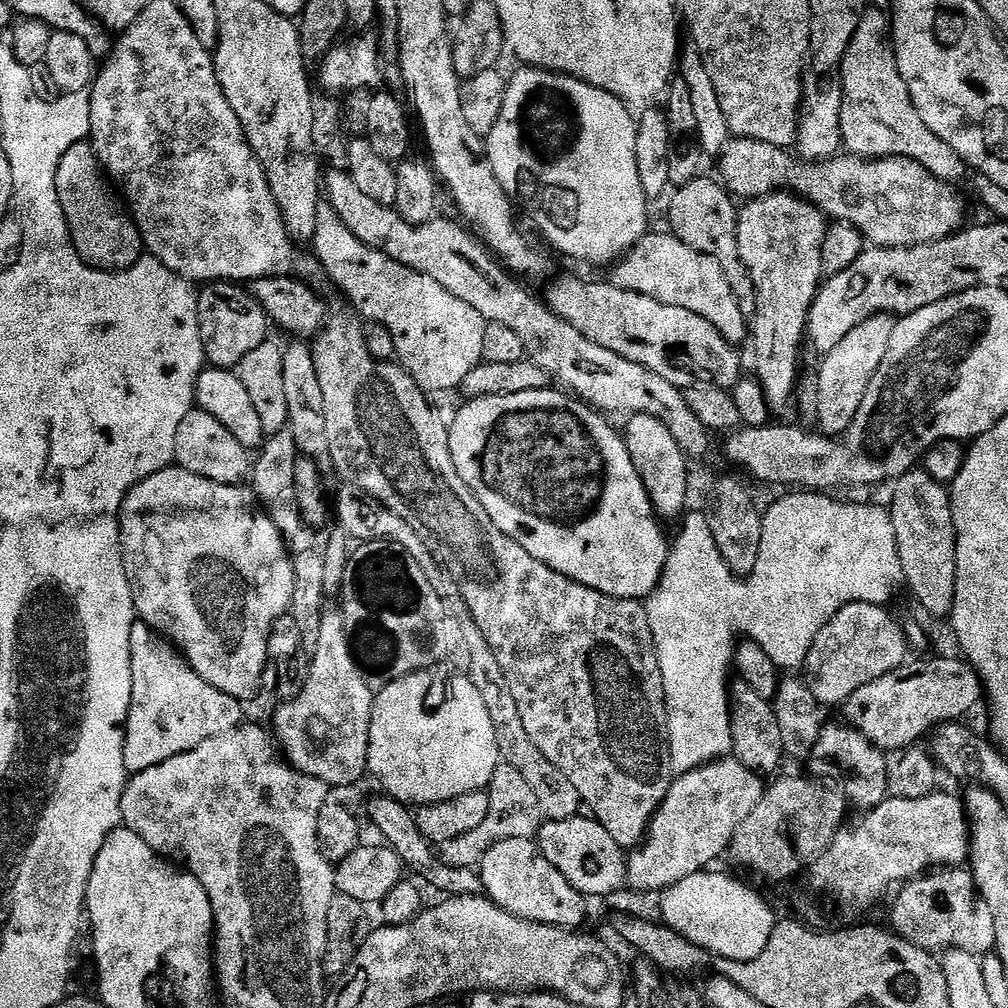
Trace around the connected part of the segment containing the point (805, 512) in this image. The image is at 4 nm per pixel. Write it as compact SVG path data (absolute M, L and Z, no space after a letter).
M792 490L789 496L784 496L781 500L776 500L769 506L768 512L763 513L764 521L762 522L762 546L758 554L758 566L746 578L735 576L726 566L714 538L710 534L710 526L706 523L705 517L696 512L689 511L683 517L684 525L680 528L676 540L671 541L668 549L668 561L664 567L664 572L660 575L658 586L647 596L644 609L650 622L650 630L654 638L654 646L658 654L658 666L662 670L662 686L664 687L664 705L668 715L668 753L670 754L670 766L676 776L686 774L695 768L701 768L704 764L711 764L713 760L723 760L732 752L732 735L730 734L730 714L728 706L730 703L730 673L734 668L736 658L736 645L738 638L747 638L758 642L770 658L782 670L788 668L805 667L808 655L812 649L814 638L842 610L847 604L879 604L887 605L888 599L895 594L904 584L904 571L902 562L898 558L898 546L894 538L894 522L892 521L891 511L887 507L879 508L878 505L872 504L843 504L840 500L831 500L831 495L821 494L816 490Z

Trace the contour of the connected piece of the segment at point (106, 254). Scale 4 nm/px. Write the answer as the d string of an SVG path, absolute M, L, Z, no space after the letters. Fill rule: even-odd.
M91 143L75 144L66 150L66 154L62 154L56 185L58 202L62 202L62 214L66 214L74 246L91 268L103 272L124 272L133 268L145 255L144 240L136 228L136 222L100 167L100 159L96 157Z

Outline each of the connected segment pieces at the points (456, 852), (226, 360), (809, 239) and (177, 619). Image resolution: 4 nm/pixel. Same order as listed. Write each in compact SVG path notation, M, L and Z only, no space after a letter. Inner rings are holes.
M500 763L494 770L492 780L486 789L490 798L490 810L486 814L486 822L470 830L470 834L462 834L462 838L454 838L454 842L439 845L438 855L447 866L475 869L482 862L486 850L490 846L498 846L498 842L506 842L510 838L533 839L539 833L541 824L545 823L542 810L538 806L538 797L530 790L530 782L514 770L514 766Z
M212 282L198 292L198 326L204 347L204 359L213 368L239 369L250 350L269 339L270 321L251 291L244 292L236 282Z
M777 190L771 196L760 196L757 200L747 201L739 209L736 218L736 233L738 234L738 250L742 262L746 266L746 270L750 274L750 278L754 282L754 290L756 291L756 315L750 324L750 345L756 351L756 372L754 372L755 379L759 380L762 390L766 394L766 402L769 409L773 413L780 412L788 403L793 403L794 393L798 388L798 379L796 380L796 366L798 364L797 357L800 354L800 343L803 345L806 340L806 333L808 330L808 315L812 309L812 303L816 297L816 293L820 291L822 277L824 271L822 270L822 238L826 238L826 230L828 229L829 221L826 219L824 213L817 210L808 200L802 196L797 196L787 190Z
M173 466L164 468L158 474L138 482L126 494L126 498L120 507L120 545L124 555L124 565L128 581L132 587L132 597L136 607L137 617L143 623L148 624L156 632L159 632L165 640L171 642L178 649L181 656L188 661L191 668L199 674L210 686L222 690L222 694L230 694L230 698L241 702L249 702L260 692L264 684L264 671L270 668L270 645L274 625L289 615L294 598L294 566L292 556L286 545L285 537L270 522L267 512L264 510L260 499L251 487L243 483L223 484L222 482L210 482L210 478L202 478L198 474L190 474L190 470Z

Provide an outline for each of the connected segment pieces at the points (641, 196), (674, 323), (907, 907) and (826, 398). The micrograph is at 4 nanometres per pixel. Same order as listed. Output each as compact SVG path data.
M517 67L513 76L507 77L508 89L502 102L502 114L498 114L498 122L494 122L494 130L486 137L486 155L494 166L494 174L506 195L512 197L528 211L528 216L540 227L540 232L561 252L572 260L585 260L588 264L608 264L619 261L649 231L648 207L650 201L642 190L642 182L638 178L638 158L634 154L637 121L632 120L629 105L619 100L606 90L598 90L586 82L573 76L565 76L562 72L548 72L544 68Z
M576 276L558 277L546 295L546 303L555 316L574 326L590 342L646 366L675 388L712 385L731 390L742 378L739 351L706 318L698 318L682 306L666 306L666 302L622 290L611 282L587 284Z
M956 866L910 880L895 893L892 902L891 931L919 948L957 948L973 954L988 954L995 949L994 914L990 914L990 906L986 906L963 867Z
M888 314L866 318L862 326L854 326L854 330L850 330L850 334L846 334L846 338L842 338L842 342L821 359L824 361L820 364L820 376L815 377L818 390L815 423L820 424L819 431L823 435L839 438L854 422L854 414L858 414L858 406L862 406L862 398L866 398L874 374L878 374L878 366L882 366L882 358L886 358L895 325L896 320Z

